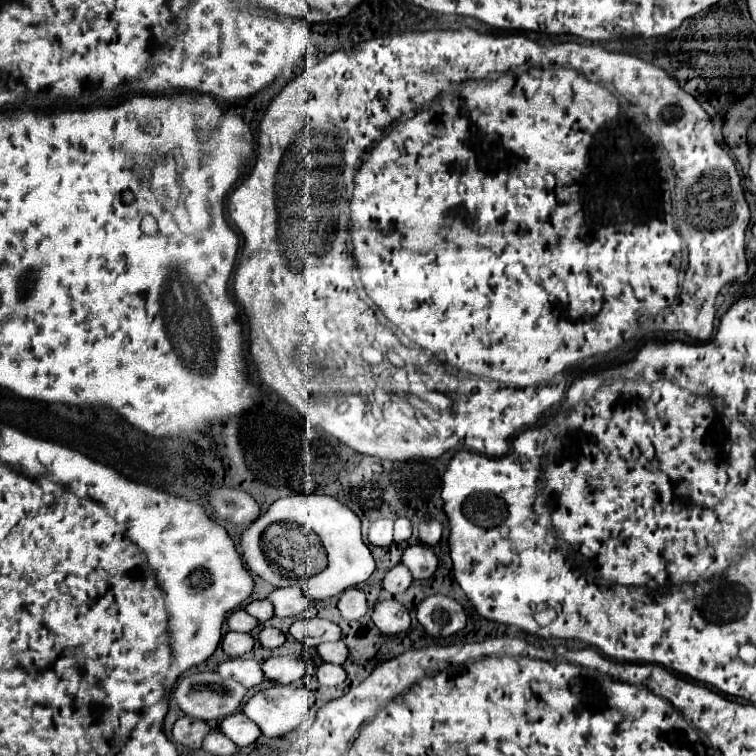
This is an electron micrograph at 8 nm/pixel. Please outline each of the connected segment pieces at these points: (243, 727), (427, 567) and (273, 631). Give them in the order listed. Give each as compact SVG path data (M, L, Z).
M237 712L237 714L231 714L227 716L223 722L221 722L221 732L225 736L229 736L239 748L243 746L249 746L251 742L255 742L259 736L261 736L261 730L259 726L249 720L243 712Z
M415 544L403 552L403 564L409 568L415 580L425 580L433 576L437 568L437 556L429 546Z
M263 628L261 634L259 634L259 642L265 648L277 648L285 642L285 634L277 628Z

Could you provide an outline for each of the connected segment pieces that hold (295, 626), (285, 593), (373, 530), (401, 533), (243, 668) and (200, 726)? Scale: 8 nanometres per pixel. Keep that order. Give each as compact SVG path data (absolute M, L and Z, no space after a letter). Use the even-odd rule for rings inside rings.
M323 618L295 620L289 628L289 634L309 648L315 648L315 646L325 644L325 642L341 640L341 628L335 622L323 620Z
M275 588L269 594L269 600L275 606L275 616L299 616L307 606L309 600L303 596L301 588Z
M391 518L375 520L369 526L367 538L373 546L391 546L393 544L393 520Z
M397 518L395 520L395 542L401 544L411 536L411 522L407 518Z
M233 658L223 664L219 664L219 674L225 678L233 678L241 682L245 688L259 686L265 680L265 674L261 670L261 662L253 658Z
M183 716L173 726L173 740L179 744L185 744L189 748L201 748L201 742L209 734L209 730L211 728L207 722Z

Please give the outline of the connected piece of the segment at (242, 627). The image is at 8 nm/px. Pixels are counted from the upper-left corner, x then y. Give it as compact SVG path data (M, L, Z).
M245 610L233 612L227 618L227 624L229 624L229 630L235 630L235 632L253 632L259 626L259 622L253 616L249 616Z

